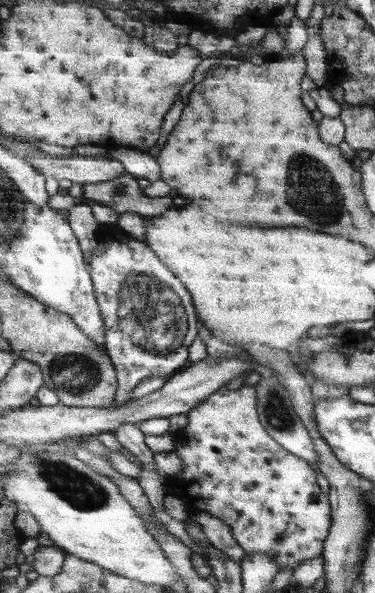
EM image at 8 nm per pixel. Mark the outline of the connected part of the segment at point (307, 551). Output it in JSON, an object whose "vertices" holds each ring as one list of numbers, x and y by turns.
{"vertices":[[243,385,242,389,229,390,223,388,212,394,207,401,202,402,196,409,193,409,187,414,188,424,184,427,178,437,179,456,182,456,187,463,186,471,177,477,171,477,167,482,167,494,179,496,189,508,189,515,194,517,199,514,199,511,208,512,215,518,221,518,223,522,233,527,233,532,241,546,245,548,248,554,268,554,271,555,279,564,280,567,290,566,295,571,298,566,304,564,309,559,317,558,324,554,326,549,326,540,330,537,334,525,334,510,332,507,332,500,330,495,321,490,319,484,319,473,315,472,311,463,306,459,299,458,299,455,293,454,287,450,271,433,266,429,262,423,262,418,259,410,259,389,257,386]]}

